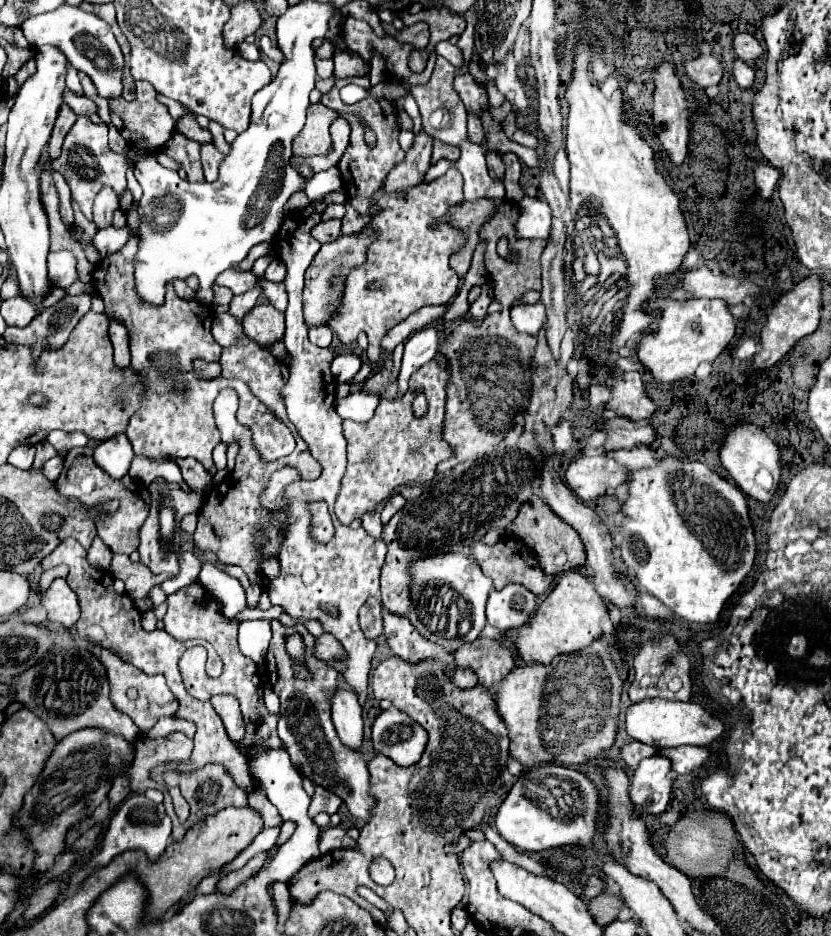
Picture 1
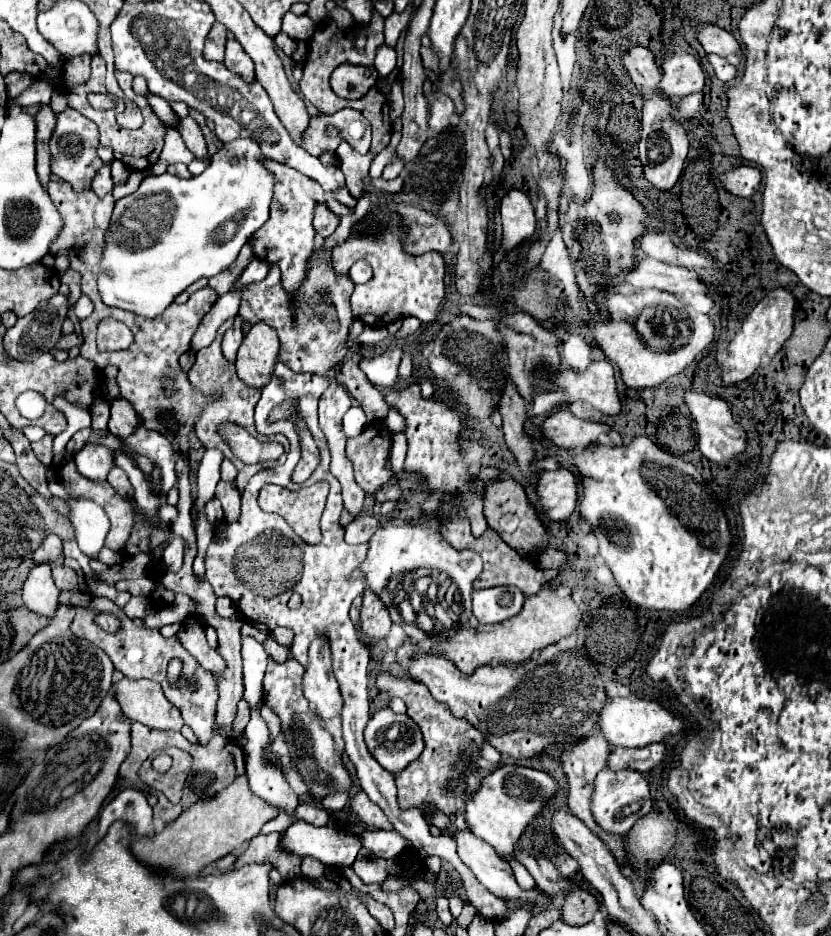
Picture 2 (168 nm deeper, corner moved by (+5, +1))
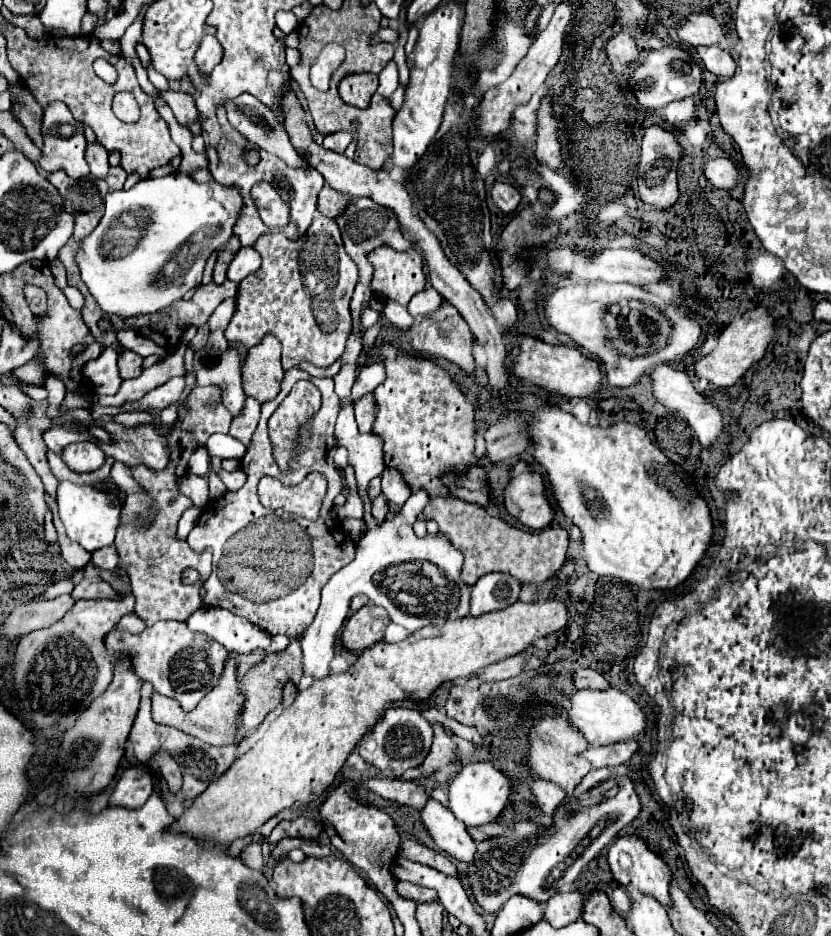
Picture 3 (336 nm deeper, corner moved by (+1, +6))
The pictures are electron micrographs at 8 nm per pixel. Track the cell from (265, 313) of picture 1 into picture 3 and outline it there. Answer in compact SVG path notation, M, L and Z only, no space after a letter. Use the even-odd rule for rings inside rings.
M264 338L262 346L248 350L242 366L242 388L246 396L258 402L268 402L278 396L284 370L280 366L280 342L278 338Z

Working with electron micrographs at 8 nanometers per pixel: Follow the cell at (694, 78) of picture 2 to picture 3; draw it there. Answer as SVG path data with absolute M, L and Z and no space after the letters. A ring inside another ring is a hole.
M662 46L658 50L652 50L646 54L646 58L632 70L628 78L628 88L634 92L638 108L644 112L664 108L672 100L682 100L688 96L694 96L702 84L702 70L698 64L694 64L688 56L688 52L676 48L676 46Z

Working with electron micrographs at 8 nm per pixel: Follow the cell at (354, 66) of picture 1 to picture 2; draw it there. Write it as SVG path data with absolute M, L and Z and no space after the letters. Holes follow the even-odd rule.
M342 63L336 67L332 73L332 89L344 97L344 99L360 99L366 95L366 91L376 83L378 71L376 67L364 67L364 65L352 65L352 63Z

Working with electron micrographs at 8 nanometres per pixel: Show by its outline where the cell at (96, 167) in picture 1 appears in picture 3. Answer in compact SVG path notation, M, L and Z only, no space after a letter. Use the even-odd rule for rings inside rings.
M50 102L44 108L44 114L42 114L42 138L44 138L44 146L42 146L42 156L38 160L38 166L42 170L46 170L46 172L64 170L70 178L82 178L82 176L86 176L90 172L88 162L84 158L86 138L84 138L82 124L72 118L72 114L70 114L68 106L64 106L64 102Z

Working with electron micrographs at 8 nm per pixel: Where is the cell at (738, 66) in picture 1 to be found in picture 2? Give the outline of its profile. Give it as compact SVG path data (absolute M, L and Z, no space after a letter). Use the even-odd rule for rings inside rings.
M708 55L708 61L710 61L710 65L714 67L714 75L716 75L720 81L730 83L730 81L736 77L736 67L734 67L728 59L724 59L724 57L720 57L720 55Z

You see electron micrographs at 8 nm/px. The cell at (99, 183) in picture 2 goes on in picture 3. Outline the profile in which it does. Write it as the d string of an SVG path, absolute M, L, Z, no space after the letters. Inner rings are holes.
M88 142L86 146L86 162L90 166L90 174L96 178L104 178L108 172L108 150L100 142Z

